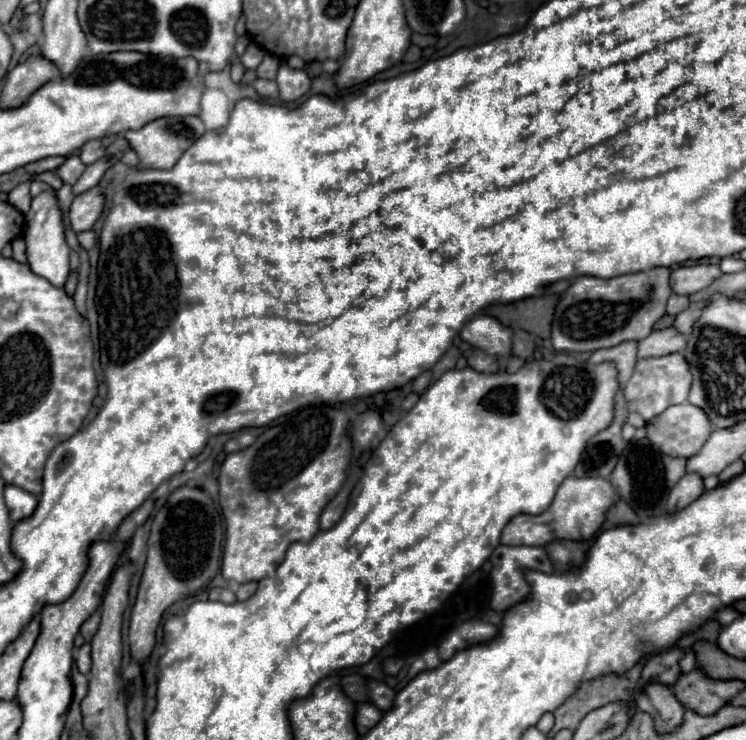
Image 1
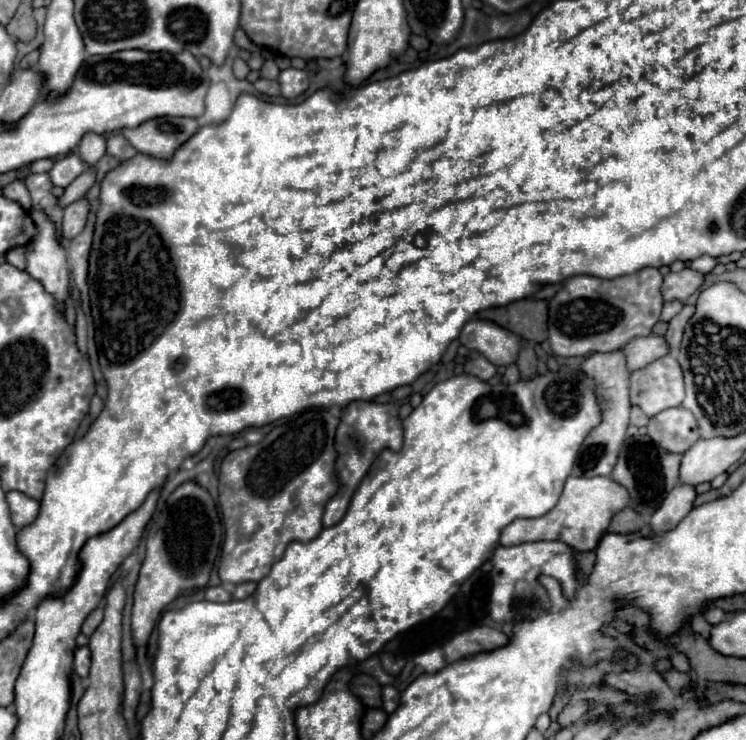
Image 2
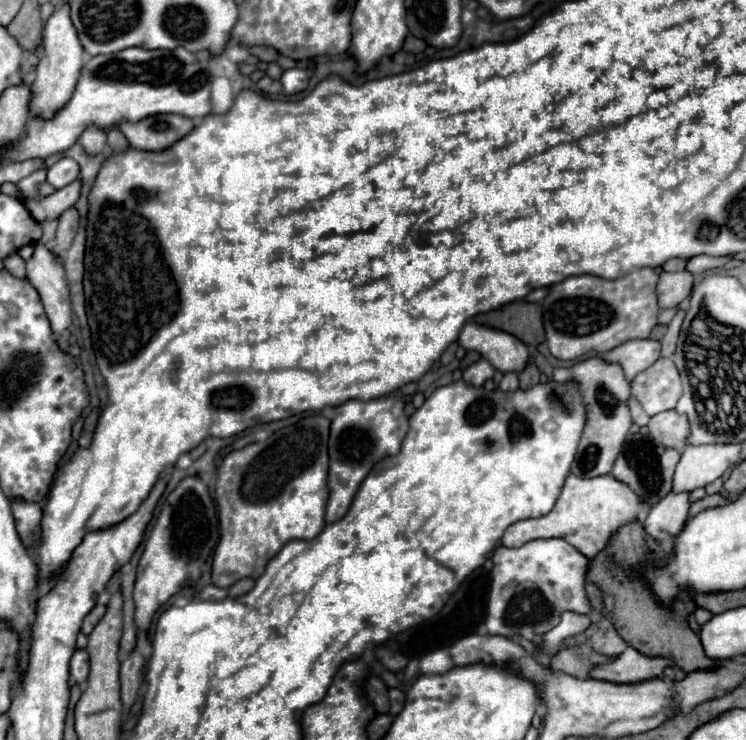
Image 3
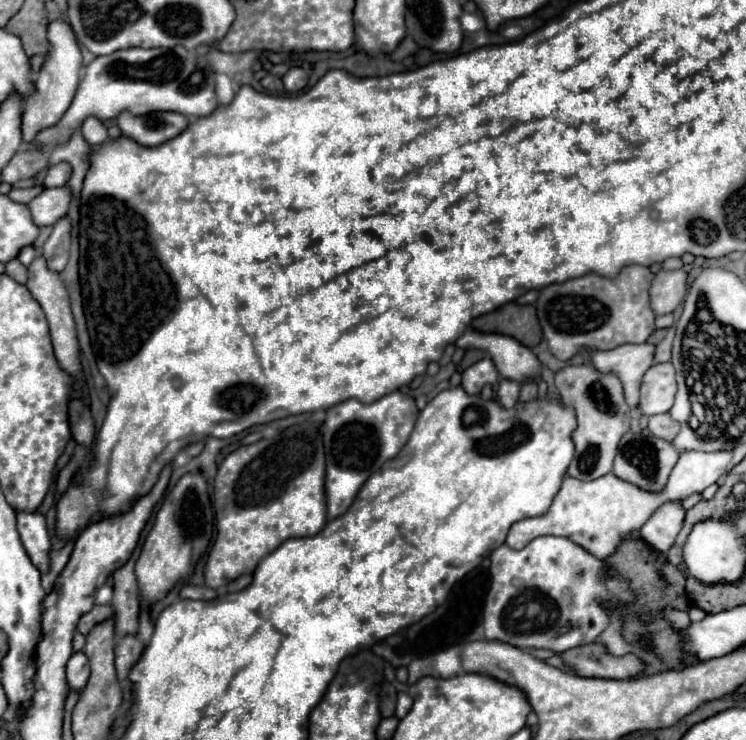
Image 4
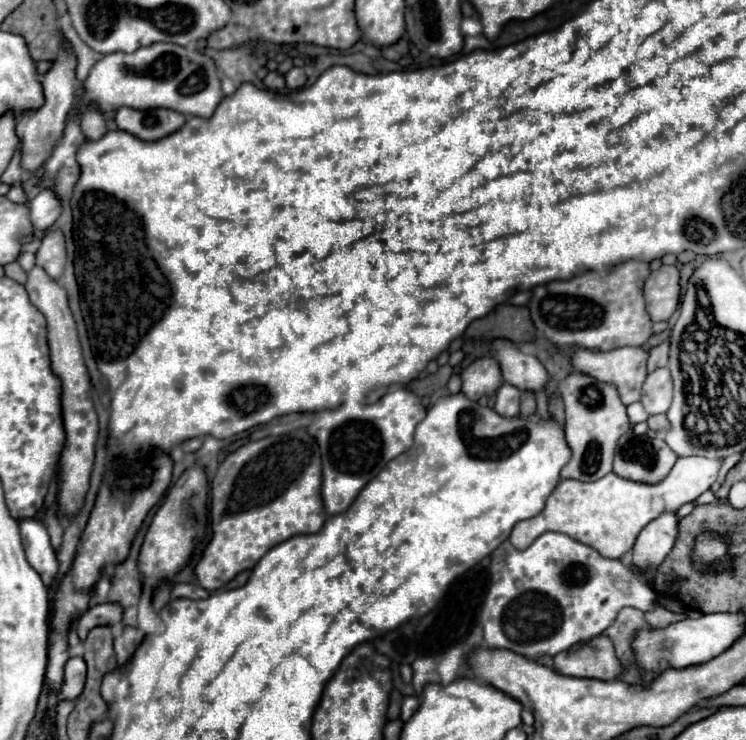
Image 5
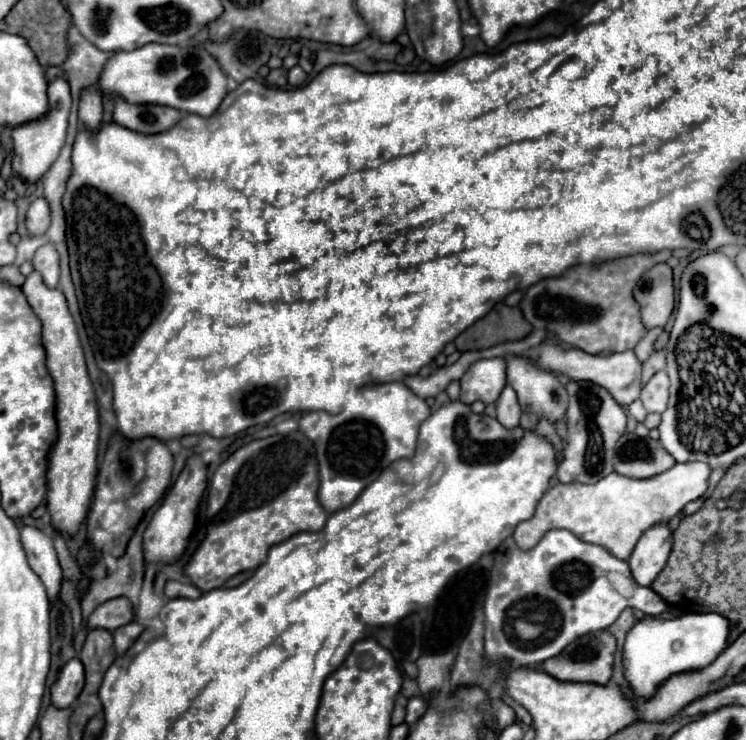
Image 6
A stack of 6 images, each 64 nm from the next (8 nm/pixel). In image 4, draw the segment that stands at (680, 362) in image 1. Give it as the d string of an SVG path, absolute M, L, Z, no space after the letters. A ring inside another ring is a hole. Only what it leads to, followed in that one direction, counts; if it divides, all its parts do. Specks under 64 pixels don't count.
M672 362L654 364L646 370L640 384L640 408L644 414L668 412L676 396L676 372Z

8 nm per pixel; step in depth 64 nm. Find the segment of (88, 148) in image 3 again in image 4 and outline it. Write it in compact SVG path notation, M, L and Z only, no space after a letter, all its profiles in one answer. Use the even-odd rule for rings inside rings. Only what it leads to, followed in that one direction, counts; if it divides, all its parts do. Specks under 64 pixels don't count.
M88 118L88 120L82 124L82 136L84 136L84 140L86 140L92 148L98 148L102 142L108 140L106 126L104 126L98 118Z

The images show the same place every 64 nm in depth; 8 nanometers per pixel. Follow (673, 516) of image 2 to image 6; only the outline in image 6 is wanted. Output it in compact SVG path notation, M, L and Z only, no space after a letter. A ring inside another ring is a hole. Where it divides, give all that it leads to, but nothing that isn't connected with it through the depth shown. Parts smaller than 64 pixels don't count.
M658 522L652 528L648 528L634 546L632 556L628 558L636 582L642 586L650 586L652 580L664 568L670 550L672 550L672 530L668 522Z

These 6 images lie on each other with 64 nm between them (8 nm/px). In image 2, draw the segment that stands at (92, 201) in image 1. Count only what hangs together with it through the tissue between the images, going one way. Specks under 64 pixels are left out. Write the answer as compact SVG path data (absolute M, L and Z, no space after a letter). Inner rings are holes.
M80 198L72 204L68 204L64 208L64 220L62 220L62 236L66 240L72 240L76 238L84 226L86 226L86 220L88 220L88 214L90 214L90 202L86 198Z

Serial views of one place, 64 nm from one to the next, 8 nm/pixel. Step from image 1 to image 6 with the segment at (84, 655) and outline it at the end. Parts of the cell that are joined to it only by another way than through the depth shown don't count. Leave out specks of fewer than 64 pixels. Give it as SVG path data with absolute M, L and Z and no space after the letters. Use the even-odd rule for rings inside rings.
M78 658L68 660L62 670L60 676L56 680L56 684L52 686L52 702L58 708L68 708L76 702L78 694L84 688L84 666Z

